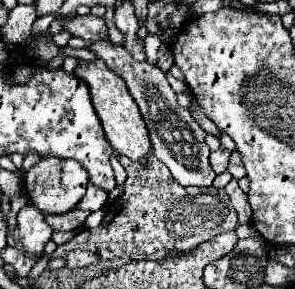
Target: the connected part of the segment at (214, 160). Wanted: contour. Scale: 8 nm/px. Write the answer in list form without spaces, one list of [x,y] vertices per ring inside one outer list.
[[[219,148],[217,152],[211,152],[211,168],[217,172],[217,174],[221,174],[221,172],[225,172],[227,170],[227,164],[229,164],[229,156],[231,156],[231,152],[229,150],[225,150],[225,148]]]

